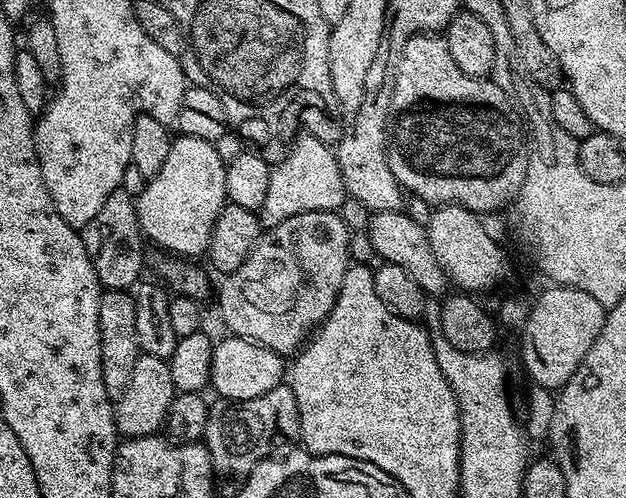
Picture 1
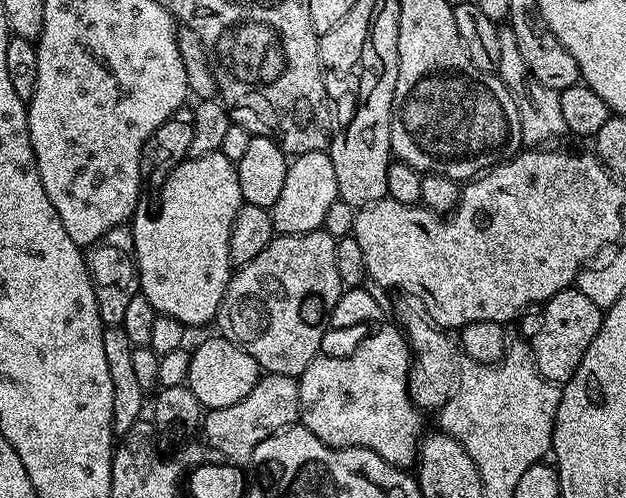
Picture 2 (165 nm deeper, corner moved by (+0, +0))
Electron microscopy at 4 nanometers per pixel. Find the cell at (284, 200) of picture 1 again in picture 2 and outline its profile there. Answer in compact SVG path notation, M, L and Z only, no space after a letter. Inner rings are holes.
M304 151L308 152L289 163L282 194L270 209L274 230L282 236L321 231L324 219L332 215L332 208L338 203L338 178L334 178L334 162L328 157L327 151Z

